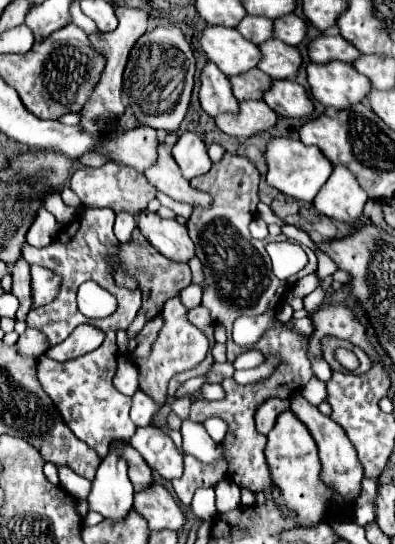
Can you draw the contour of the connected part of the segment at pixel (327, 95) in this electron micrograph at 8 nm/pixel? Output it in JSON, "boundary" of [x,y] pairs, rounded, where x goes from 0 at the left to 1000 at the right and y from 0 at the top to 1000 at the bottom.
{"boundary":[[[868,114],[782,118],[777,147],[792,180],[853,202],[878,202],[878,195],[924,188],[939,165],[939,151],[889,118]]]}

